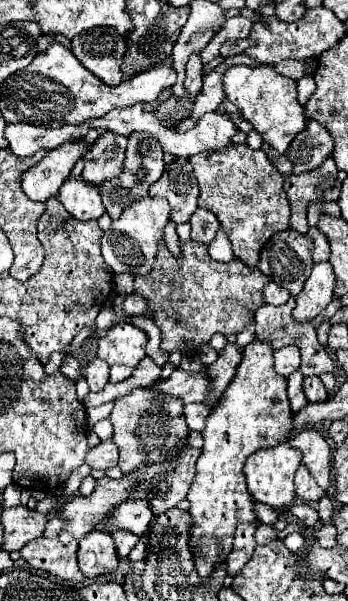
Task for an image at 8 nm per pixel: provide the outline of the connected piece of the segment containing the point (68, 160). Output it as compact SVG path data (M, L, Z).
M84 142L62 144L48 152L36 166L28 168L20 176L24 194L36 202L46 202L50 196L56 196L62 182L70 176L74 164L84 152Z

